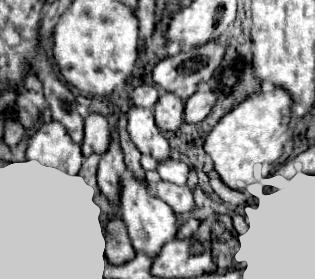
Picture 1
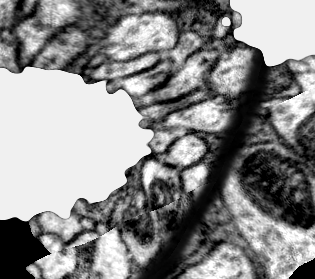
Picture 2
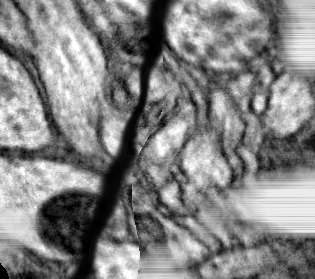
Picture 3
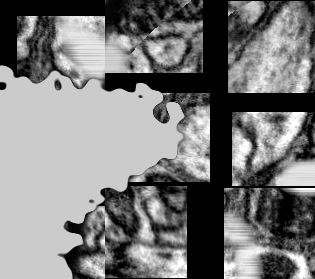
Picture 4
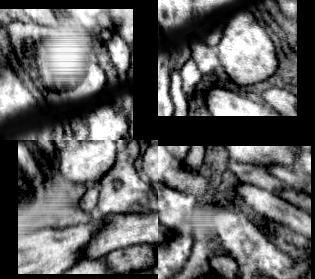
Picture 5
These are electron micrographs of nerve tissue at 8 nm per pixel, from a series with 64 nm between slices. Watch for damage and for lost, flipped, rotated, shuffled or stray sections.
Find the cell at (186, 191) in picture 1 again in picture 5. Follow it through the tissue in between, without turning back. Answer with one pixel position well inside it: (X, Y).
(151, 165)

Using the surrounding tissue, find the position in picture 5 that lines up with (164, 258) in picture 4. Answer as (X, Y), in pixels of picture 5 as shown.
(89, 230)

